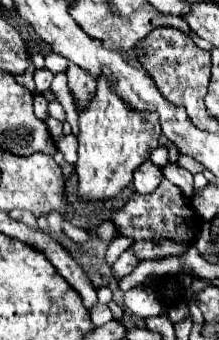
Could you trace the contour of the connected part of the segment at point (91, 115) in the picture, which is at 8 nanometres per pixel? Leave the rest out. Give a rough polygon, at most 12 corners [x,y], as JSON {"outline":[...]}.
{"outline":[[99,79],[79,115],[77,195],[115,199],[159,147],[155,113]]}

